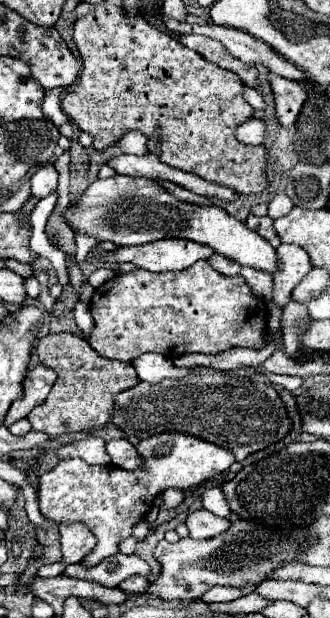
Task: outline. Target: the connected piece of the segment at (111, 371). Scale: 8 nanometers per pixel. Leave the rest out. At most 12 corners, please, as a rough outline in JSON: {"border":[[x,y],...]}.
{"border":[[76,334],[36,346],[56,372],[26,418],[48,436],[104,426],[138,382]]}

